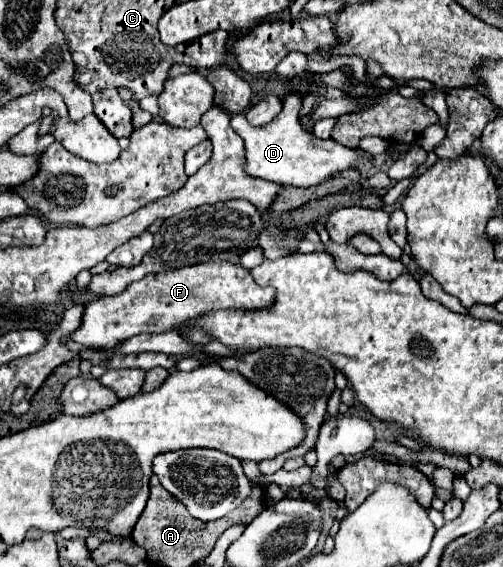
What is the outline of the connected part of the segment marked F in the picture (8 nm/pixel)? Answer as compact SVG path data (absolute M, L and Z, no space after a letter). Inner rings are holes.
M230 261L200 263L146 275L144 279L130 283L118 295L98 297L86 303L82 323L70 335L70 339L92 349L114 349L126 339L140 333L180 331L188 321L194 321L210 311L220 309L258 311L272 307L274 301L276 291L272 291L270 287L256 285L250 275L250 269Z

